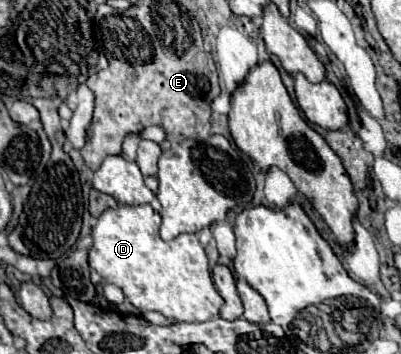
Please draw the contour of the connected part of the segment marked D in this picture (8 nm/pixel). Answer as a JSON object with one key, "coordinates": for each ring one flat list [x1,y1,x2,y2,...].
{"coordinates":[[151,204,107,208,97,218,97,224,91,230,93,246,89,250,89,266,97,270,107,284,115,284,117,288,121,288,125,298,141,312,157,310,163,316,179,322,207,322,211,318,217,318,223,300,219,300,219,292,215,290,209,276,207,256,203,246,199,244,197,234,181,234,179,238,165,242,159,238,159,224,161,216,157,210,151,208]]}

